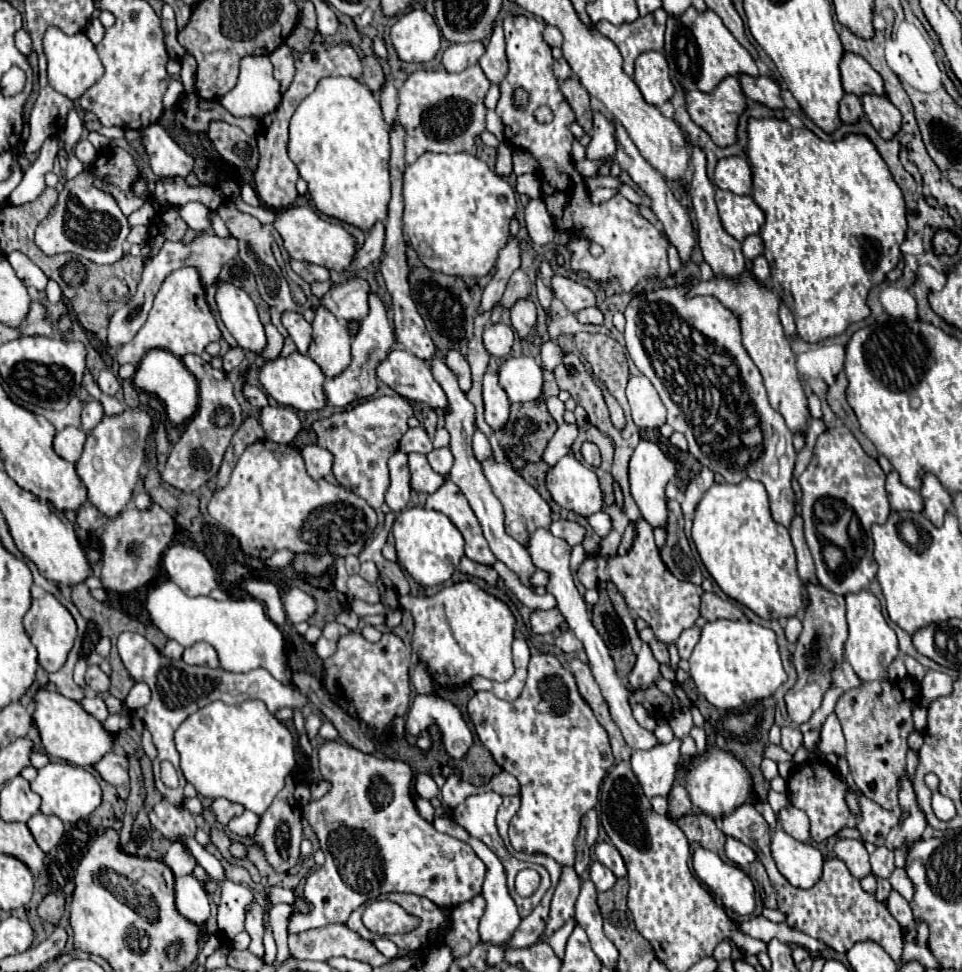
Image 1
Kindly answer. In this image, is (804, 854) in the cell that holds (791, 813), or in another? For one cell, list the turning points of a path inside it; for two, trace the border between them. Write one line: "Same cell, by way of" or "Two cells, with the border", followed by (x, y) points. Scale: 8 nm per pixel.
Two cells, with the border (778, 826), (780, 828), (783, 828), (789, 835), (791, 835), (791, 837), (797, 839), (797, 841), (809, 843)

